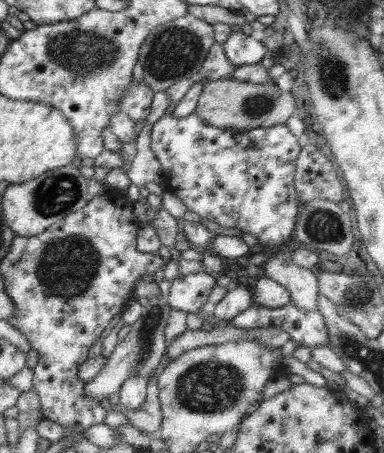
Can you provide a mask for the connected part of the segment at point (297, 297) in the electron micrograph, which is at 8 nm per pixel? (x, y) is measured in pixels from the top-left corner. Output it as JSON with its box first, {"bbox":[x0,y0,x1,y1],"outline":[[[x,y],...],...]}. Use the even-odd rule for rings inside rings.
{"bbox":[263,252,319,310],"outline":[[[277,252],[264,264],[263,275],[284,286],[289,292],[292,304],[299,310],[319,310],[318,277],[312,269],[301,268],[293,262],[291,253]]]}

